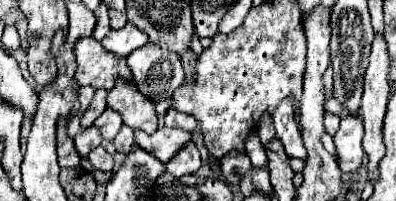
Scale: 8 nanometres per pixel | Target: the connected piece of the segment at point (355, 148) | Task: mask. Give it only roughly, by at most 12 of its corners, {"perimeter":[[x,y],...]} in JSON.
{"perimeter":[[344,116],[334,136],[338,166],[356,172],[364,158],[360,118]]}

